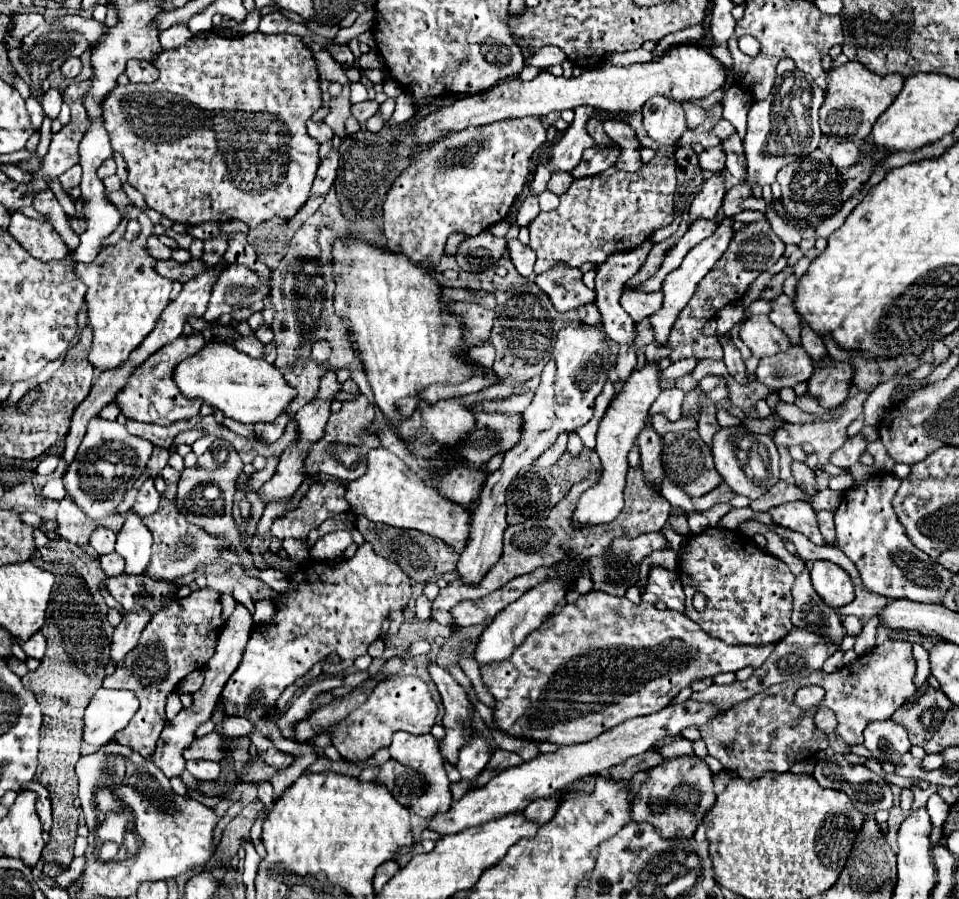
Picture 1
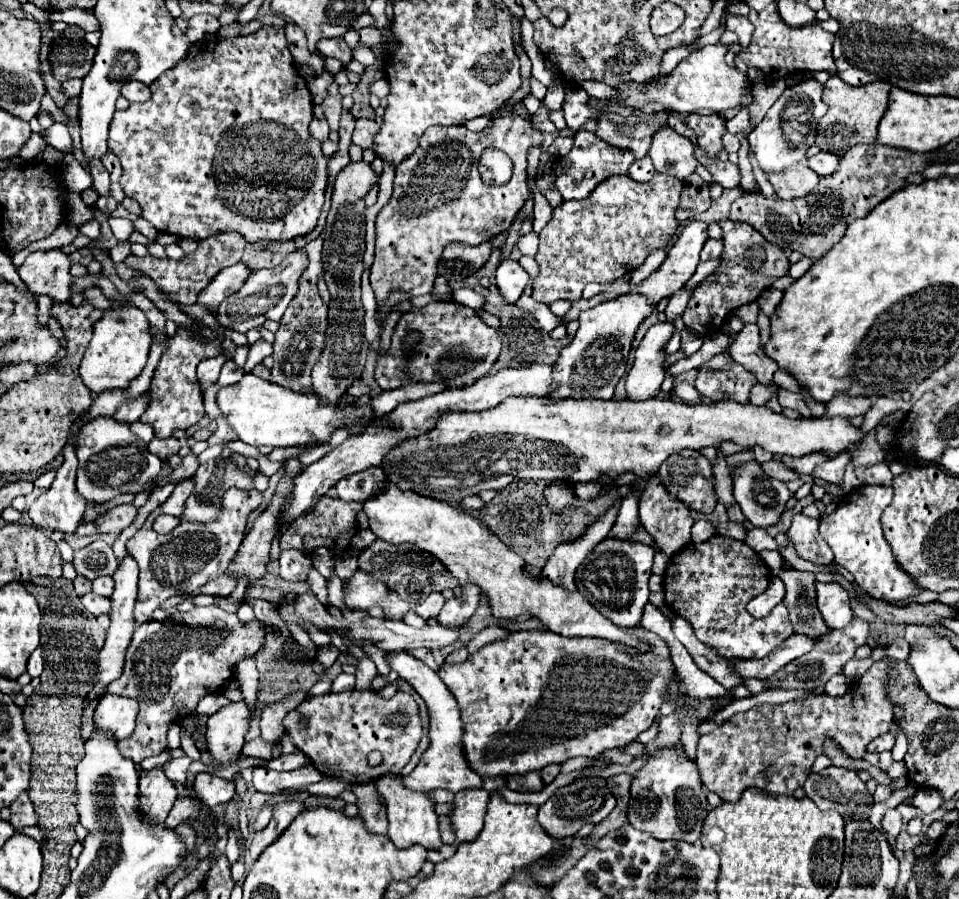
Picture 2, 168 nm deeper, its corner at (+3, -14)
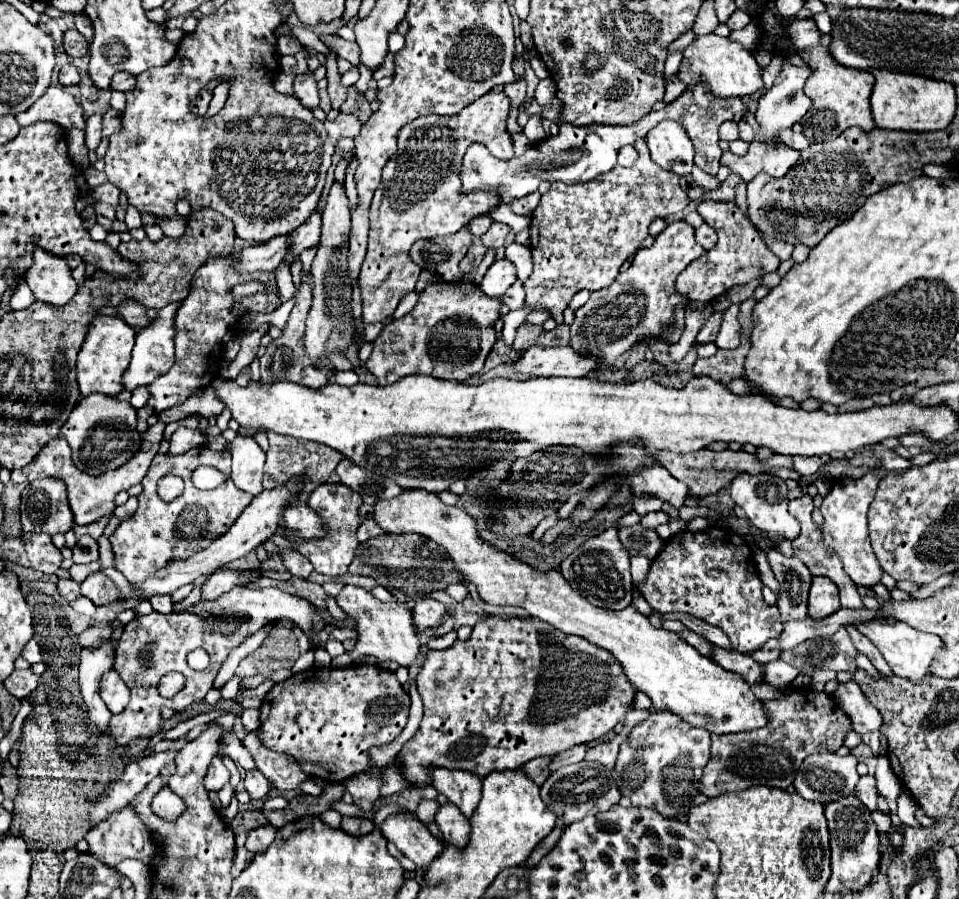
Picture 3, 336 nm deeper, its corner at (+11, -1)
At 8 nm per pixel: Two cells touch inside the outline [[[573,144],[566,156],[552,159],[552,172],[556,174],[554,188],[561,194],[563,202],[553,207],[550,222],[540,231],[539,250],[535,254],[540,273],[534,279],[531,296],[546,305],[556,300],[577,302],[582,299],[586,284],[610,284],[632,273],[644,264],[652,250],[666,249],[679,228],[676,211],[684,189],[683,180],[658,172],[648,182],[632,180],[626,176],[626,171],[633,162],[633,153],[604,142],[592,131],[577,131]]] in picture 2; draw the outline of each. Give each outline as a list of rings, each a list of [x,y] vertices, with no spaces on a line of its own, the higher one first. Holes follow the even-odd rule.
[[[580,130],[575,133],[571,150],[561,158],[552,159],[552,172],[556,174],[554,188],[563,200],[581,200],[588,198],[601,182],[615,175],[626,175],[633,162],[633,153],[604,142],[596,133]]]
[[[656,172],[654,177],[648,182],[636,182],[629,178],[626,175],[615,175],[601,184],[593,190],[592,194],[588,198],[583,198],[581,200],[563,200],[563,202],[553,207],[552,218],[550,222],[544,226],[539,235],[539,250],[535,254],[535,259],[537,264],[540,267],[540,273],[536,279],[534,279],[532,298],[538,302],[549,305],[551,302],[556,300],[569,300],[571,303],[577,302],[577,300],[582,299],[582,290],[586,287],[586,284],[592,282],[597,282],[598,284],[610,284],[616,279],[624,276],[625,274],[630,274],[636,268],[639,268],[646,261],[646,257],[650,255],[652,250],[657,250],[658,248],[665,248],[668,246],[672,236],[676,234],[677,229],[679,228],[679,221],[676,216],[676,211],[678,210],[680,204],[680,197],[684,189],[683,180],[679,180],[675,176],[670,176],[668,174],[661,174]]]

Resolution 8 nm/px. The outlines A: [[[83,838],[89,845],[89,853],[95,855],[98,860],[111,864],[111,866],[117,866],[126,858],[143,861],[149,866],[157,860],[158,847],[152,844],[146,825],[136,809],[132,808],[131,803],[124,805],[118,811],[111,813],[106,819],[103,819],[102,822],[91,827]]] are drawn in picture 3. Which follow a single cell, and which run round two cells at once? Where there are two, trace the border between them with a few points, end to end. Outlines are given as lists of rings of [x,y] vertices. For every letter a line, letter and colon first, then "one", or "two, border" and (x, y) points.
A: one

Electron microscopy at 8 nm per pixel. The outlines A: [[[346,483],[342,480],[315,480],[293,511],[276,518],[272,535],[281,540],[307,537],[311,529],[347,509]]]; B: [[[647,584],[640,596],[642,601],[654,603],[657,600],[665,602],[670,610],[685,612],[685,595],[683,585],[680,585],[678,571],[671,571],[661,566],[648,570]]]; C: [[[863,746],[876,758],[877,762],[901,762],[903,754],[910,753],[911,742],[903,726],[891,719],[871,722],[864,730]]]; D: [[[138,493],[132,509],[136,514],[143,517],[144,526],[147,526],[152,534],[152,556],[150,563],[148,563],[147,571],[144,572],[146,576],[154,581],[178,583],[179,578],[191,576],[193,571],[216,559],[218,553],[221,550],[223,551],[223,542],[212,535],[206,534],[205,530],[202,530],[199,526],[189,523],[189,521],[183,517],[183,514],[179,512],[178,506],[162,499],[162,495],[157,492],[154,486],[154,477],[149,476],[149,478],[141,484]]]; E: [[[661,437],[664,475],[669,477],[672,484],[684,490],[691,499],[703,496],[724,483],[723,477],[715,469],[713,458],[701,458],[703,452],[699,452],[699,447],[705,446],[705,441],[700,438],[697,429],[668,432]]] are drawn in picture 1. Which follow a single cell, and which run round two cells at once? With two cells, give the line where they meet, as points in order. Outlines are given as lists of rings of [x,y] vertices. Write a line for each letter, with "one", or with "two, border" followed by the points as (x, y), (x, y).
A: one
B: one
C: one
D: two, border (161, 498), (158, 508), (152, 514), (143, 517)
E: one

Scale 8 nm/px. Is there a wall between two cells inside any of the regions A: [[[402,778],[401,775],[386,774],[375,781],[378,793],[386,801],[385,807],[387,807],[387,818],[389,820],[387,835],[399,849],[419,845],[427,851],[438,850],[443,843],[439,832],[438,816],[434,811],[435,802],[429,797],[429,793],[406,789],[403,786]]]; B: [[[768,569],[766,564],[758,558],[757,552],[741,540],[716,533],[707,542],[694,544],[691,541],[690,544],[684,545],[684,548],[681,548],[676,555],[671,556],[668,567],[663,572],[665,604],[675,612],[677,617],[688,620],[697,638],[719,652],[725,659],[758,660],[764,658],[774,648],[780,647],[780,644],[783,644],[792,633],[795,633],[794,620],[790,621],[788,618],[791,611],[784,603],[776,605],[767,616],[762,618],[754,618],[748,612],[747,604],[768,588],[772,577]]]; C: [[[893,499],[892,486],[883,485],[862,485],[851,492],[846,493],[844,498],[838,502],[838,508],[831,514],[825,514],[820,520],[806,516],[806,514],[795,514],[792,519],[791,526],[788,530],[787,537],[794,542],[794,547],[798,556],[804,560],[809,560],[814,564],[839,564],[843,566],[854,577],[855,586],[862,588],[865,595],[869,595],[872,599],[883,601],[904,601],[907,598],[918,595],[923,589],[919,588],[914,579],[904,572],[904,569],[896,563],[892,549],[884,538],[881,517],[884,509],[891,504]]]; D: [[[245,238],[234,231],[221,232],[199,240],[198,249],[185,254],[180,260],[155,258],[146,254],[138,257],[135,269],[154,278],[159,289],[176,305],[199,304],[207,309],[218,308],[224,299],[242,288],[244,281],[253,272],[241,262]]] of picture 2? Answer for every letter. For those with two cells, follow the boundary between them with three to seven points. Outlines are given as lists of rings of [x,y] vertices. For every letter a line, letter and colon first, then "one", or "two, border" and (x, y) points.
A: one
B: one
C: two, border (819, 522), (818, 533), (831, 550), (834, 562)
D: two, border (240, 262), (238, 261), (225, 267), (197, 296), (197, 303)

